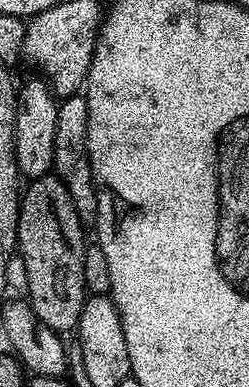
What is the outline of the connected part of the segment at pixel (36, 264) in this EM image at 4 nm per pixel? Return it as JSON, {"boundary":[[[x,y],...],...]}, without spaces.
{"boundary":[[[54,172],[34,178],[28,185],[31,186],[22,190],[19,203],[17,242],[17,257],[23,260],[23,273],[27,276],[25,297],[40,325],[67,335],[78,326],[83,303],[89,296],[85,283],[85,251],[89,241],[83,238],[85,226],[77,215],[77,207],[73,207],[73,198]]]}

